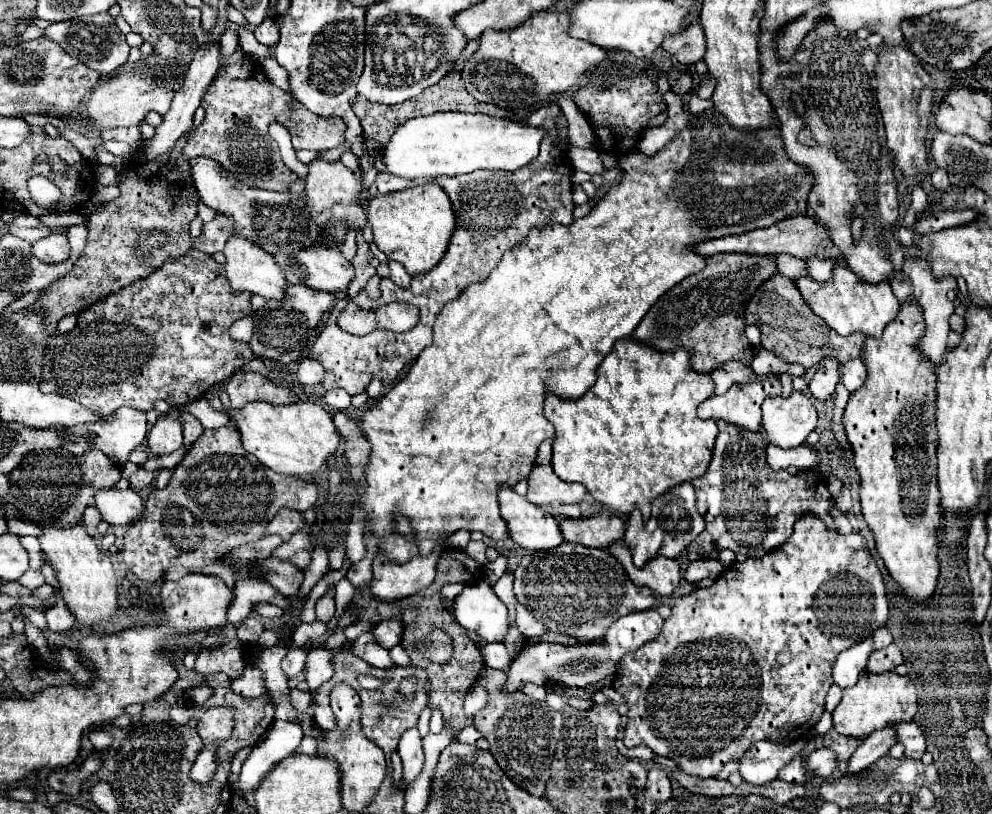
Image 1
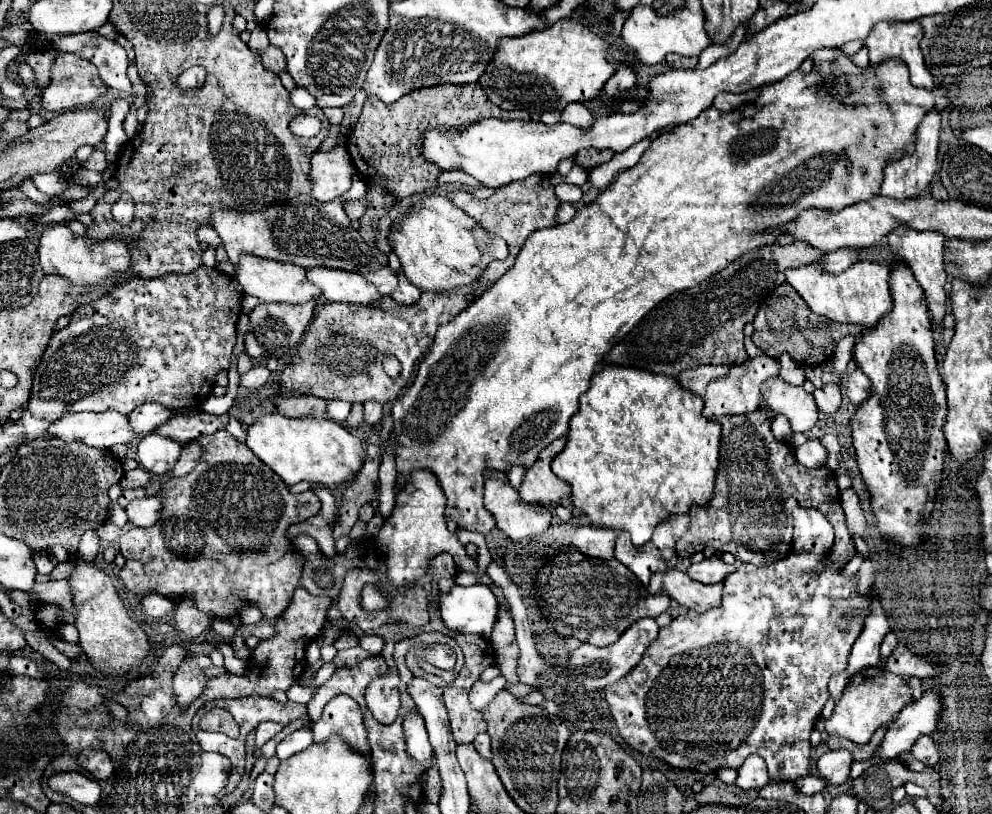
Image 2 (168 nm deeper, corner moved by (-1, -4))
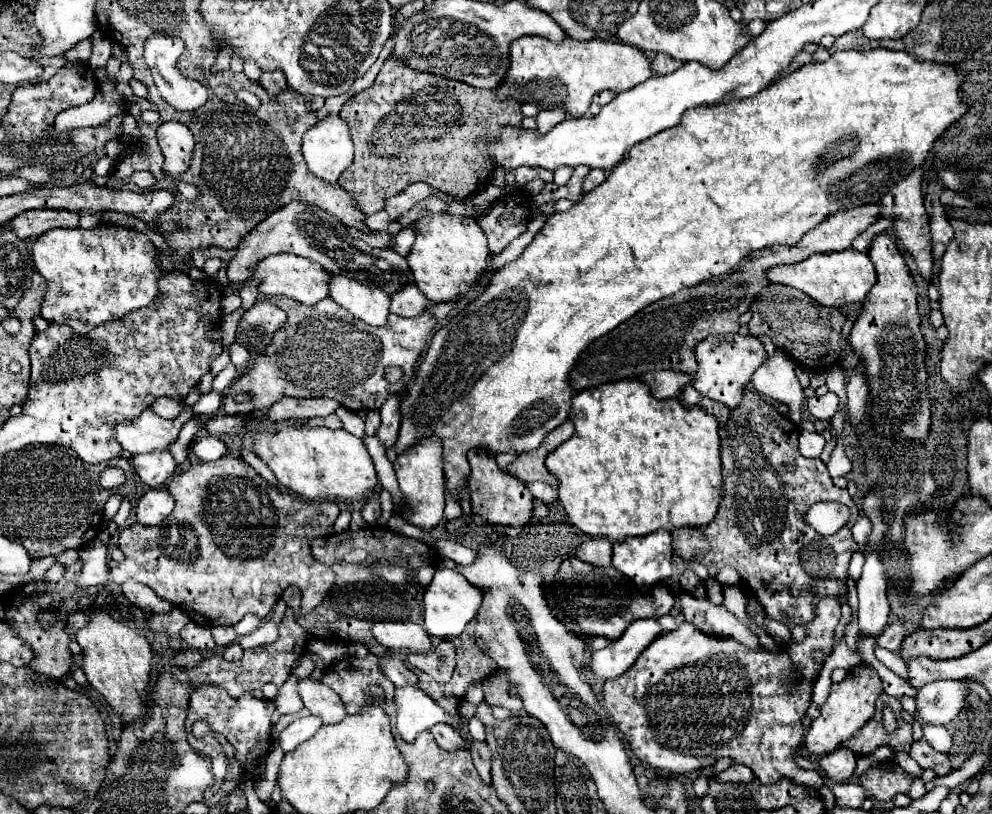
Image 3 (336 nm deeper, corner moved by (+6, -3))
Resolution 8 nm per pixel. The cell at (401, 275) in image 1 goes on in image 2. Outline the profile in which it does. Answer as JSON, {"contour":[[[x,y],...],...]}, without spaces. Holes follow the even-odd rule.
{"contour":[[[399,272],[399,286],[397,290],[391,294],[391,298],[399,304],[413,304],[417,302],[421,296],[421,290],[417,286],[413,286],[401,272]]]}

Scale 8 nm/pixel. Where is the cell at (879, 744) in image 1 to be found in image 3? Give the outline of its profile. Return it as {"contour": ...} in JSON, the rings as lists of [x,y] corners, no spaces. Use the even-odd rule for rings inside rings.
{"contour":[[[934,681],[918,691],[918,711],[914,719],[920,725],[948,725],[964,707],[970,691],[964,681]]]}

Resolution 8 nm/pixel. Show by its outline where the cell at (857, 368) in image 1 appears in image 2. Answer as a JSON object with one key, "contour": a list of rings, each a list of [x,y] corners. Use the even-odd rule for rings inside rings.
{"contour":[[[857,368],[857,370],[853,370],[849,376],[847,376],[847,384],[845,384],[847,388],[847,398],[849,398],[849,402],[853,402],[853,404],[861,404],[867,396],[869,396],[869,390],[871,390],[871,382],[869,382],[869,378]]]}

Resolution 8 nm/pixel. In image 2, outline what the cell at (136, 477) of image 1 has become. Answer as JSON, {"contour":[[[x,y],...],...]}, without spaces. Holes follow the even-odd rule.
{"contour":[[[125,488],[125,490],[123,490],[123,494],[119,496],[119,500],[117,500],[117,502],[125,508],[131,500],[135,500],[135,498],[143,498],[145,494],[147,494],[147,490],[145,490],[145,488]]]}

